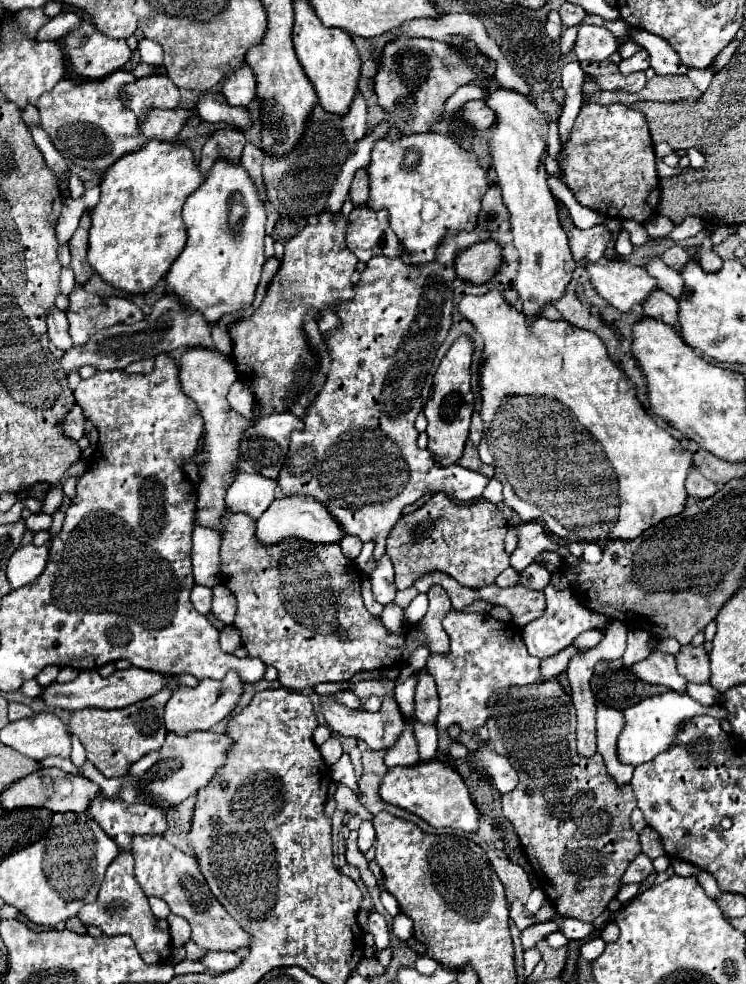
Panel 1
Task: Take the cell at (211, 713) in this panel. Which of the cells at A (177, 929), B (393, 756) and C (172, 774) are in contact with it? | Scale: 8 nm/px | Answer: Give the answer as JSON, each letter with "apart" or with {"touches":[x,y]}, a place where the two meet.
{"A":"apart","B":"apart","C":{"touches":[187,733]}}

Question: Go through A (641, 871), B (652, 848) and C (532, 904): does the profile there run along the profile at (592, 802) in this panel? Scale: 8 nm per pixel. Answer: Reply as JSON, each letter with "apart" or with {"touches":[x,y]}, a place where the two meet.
{"A":{"touches":[628,866]},"B":{"touches":[639,843]},"C":{"touches":[544,893]}}

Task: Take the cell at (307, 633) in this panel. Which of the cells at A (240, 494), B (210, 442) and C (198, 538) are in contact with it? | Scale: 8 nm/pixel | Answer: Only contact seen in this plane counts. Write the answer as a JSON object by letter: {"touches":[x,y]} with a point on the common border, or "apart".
{"A":{"touches":[242,513]},"B":{"touches":[220,522]},"C":{"touches":[220,557]}}

